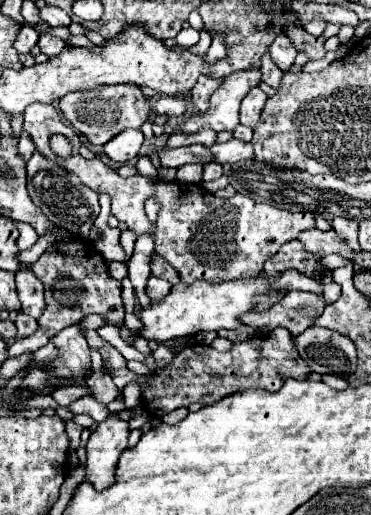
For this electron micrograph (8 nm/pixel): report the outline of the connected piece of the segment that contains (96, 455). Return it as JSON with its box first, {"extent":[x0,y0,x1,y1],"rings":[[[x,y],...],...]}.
{"extent":[86,413,128,489],"rings":[[[110,413],[108,419],[102,421],[90,435],[86,445],[86,477],[96,489],[106,489],[112,485],[118,457],[128,447],[128,435],[128,421],[118,419],[116,413]]]}

